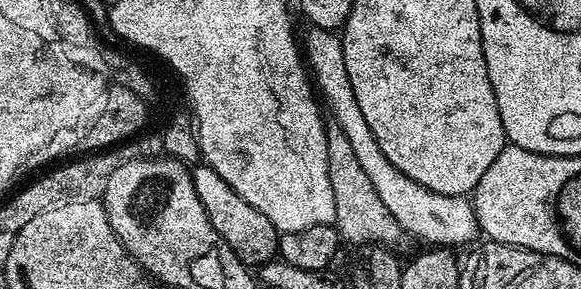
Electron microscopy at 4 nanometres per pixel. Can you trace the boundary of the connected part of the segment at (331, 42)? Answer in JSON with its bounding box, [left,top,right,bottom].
[303,26,479,245]

